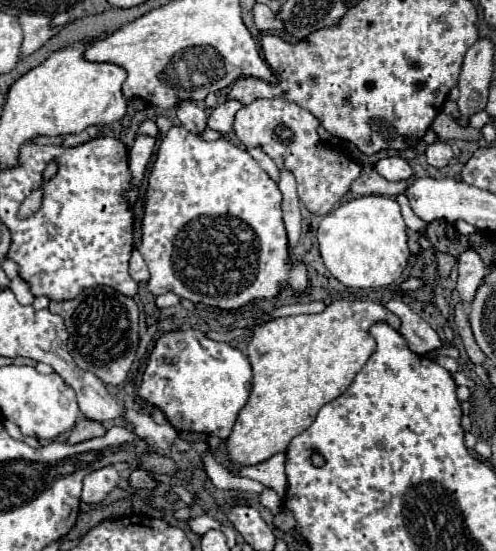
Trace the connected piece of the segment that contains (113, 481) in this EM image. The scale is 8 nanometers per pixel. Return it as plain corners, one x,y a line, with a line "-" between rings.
113,465
89,473
83,479
81,501
89,503
89,505
91,503
101,503
113,491
113,487
117,485
117,481
119,481
119,473
117,473
117,469

